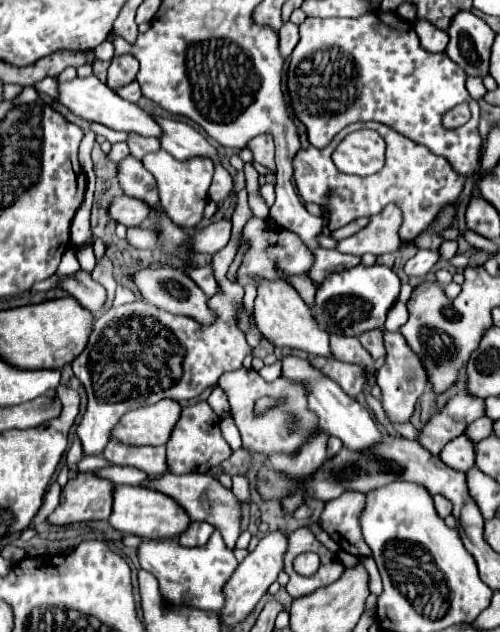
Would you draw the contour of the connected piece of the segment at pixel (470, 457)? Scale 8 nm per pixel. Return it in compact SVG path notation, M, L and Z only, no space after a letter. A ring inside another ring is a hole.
M467 436L453 438L439 454L443 464L447 464L453 470L467 472L471 466L475 466L475 446Z

